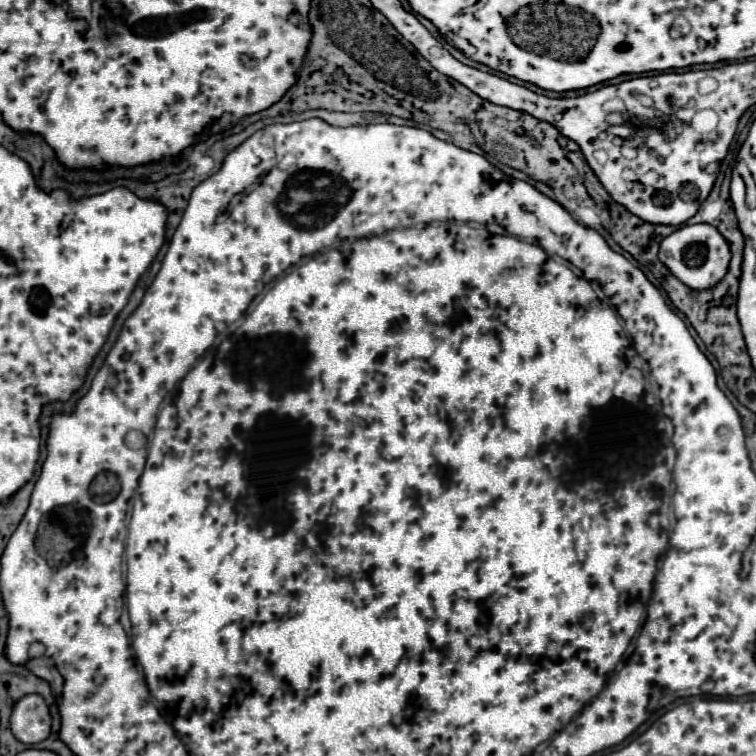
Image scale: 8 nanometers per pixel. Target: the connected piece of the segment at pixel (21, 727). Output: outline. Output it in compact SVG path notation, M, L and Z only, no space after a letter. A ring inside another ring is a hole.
M26 695L14 705L10 729L22 743L32 745L44 741L50 735L50 725L50 713L40 695Z

